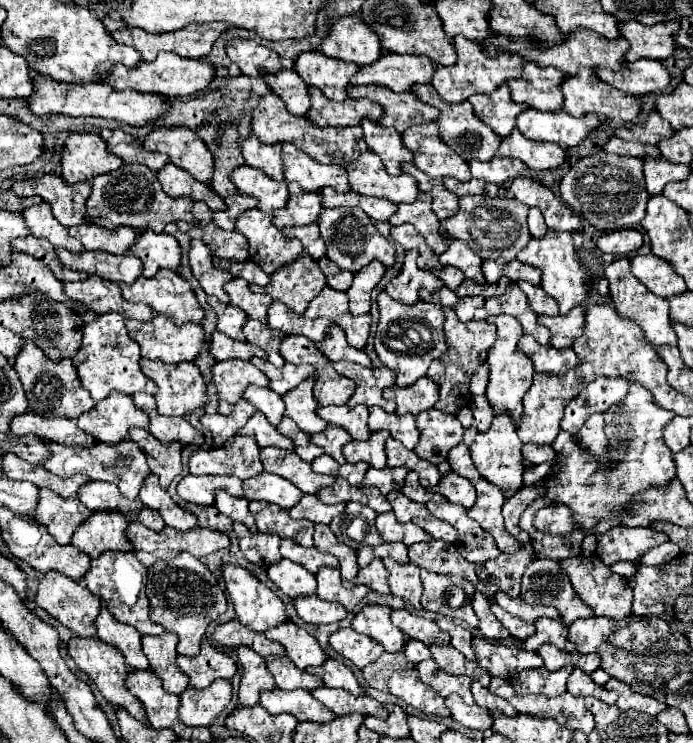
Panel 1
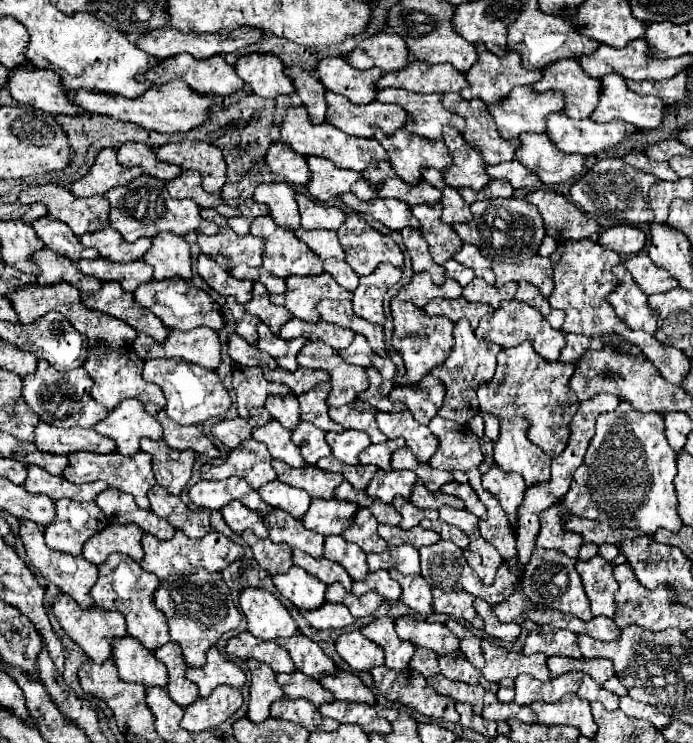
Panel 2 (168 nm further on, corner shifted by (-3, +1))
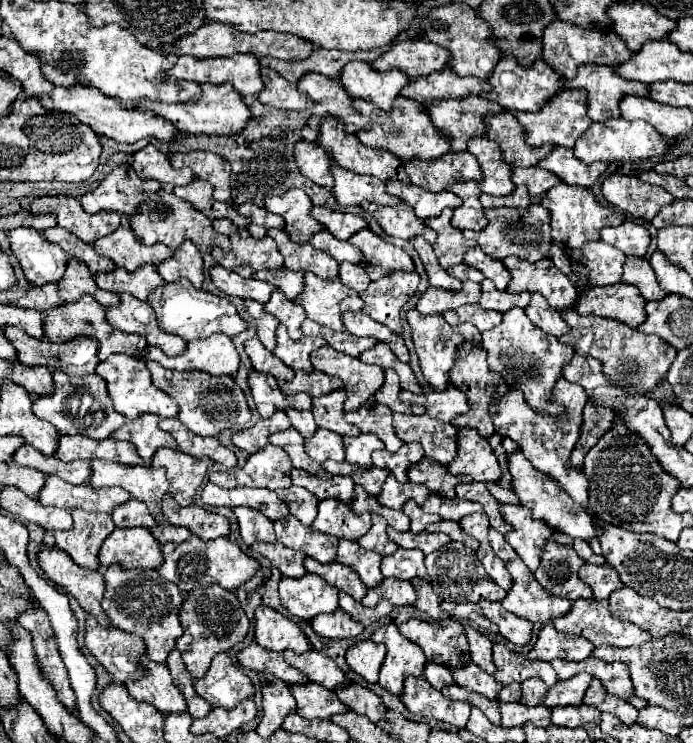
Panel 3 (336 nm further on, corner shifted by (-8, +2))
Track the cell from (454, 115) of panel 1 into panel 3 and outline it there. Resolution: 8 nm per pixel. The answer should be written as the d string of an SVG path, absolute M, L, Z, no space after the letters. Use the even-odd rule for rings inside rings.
M512 112L490 116L486 126L488 126L488 138L500 144L504 158L512 168L536 166L554 148L554 146L540 146L540 148L528 146L524 142L524 128L520 126L520 122L516 122L516 116Z

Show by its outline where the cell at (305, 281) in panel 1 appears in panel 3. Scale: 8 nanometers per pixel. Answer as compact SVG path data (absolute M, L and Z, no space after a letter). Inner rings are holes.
M306 274L304 282L306 288L294 302L300 304L306 310L308 318L318 324L330 326L332 330L344 330L342 314L358 312L364 308L358 292L344 286L340 278L322 280L316 274Z

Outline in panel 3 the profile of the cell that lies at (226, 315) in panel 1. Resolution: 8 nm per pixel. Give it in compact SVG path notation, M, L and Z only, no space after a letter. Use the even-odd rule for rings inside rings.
M260 310L260 318L256 318L256 324L258 324L258 338L260 338L260 342L270 352L274 352L274 348L276 348L276 328L278 328L280 322L272 314Z

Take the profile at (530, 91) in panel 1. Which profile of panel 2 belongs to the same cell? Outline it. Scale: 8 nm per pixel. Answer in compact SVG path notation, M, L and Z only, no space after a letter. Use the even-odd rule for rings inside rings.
M559 59L543 71L541 81L531 85L533 91L559 91L565 97L565 109L573 119L585 119L597 107L599 81L585 75L575 59Z

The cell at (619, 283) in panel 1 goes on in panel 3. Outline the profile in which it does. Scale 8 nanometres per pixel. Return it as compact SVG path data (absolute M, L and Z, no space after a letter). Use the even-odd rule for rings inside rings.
M620 282L586 290L576 304L576 312L582 316L596 314L602 318L612 318L632 328L638 328L646 320L644 304L646 300L640 298L636 286Z

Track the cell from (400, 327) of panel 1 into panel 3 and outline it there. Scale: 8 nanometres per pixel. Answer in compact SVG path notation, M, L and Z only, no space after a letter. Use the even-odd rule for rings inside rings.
M410 310L410 312L406 312L406 318L408 318L408 324L412 328L412 340L414 340L414 346L416 346L418 358L420 358L420 366L422 366L422 372L424 372L426 380L434 386L436 392L448 388L450 386L448 372L456 362L456 354L458 354L460 344L472 342L474 346L480 346L480 338L482 338L480 332L476 330L476 326L472 326L468 322L458 324L458 326L450 326L440 314L422 316L420 312Z

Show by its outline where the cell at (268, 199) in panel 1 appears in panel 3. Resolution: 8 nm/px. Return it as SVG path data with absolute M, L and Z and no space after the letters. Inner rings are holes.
M290 188L284 194L270 196L266 200L266 210L284 218L284 232L292 238L292 242L308 242L312 234L324 230L320 222L310 216L312 200L300 188Z

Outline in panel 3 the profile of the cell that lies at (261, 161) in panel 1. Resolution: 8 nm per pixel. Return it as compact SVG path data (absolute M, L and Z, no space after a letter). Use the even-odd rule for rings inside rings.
M302 140L296 144L296 164L300 172L322 188L334 186L332 174L330 174L330 168L334 166L334 162L330 156L332 154L328 154L328 150L324 150L322 146L316 146L316 142Z

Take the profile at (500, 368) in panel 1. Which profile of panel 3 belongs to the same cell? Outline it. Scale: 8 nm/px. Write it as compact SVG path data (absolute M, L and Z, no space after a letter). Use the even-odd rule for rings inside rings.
M514 452L508 460L510 464L510 474L512 474L512 488L518 494L520 502L532 510L532 518L546 522L548 526L554 526L556 530L570 534L572 538L582 538L582 540L590 540L596 536L596 528L592 524L592 516L586 514L586 510L576 504L562 488L556 480L544 476L542 472L538 472L536 468L530 466L530 462L524 458L524 454Z

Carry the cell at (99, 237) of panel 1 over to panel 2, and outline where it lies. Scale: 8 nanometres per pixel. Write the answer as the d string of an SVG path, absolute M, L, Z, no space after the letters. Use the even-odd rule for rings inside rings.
M105 227L95 233L87 233L81 237L83 247L93 247L101 257L125 263L133 259L141 259L145 251L151 247L151 239L137 239L135 243L127 243L113 227Z

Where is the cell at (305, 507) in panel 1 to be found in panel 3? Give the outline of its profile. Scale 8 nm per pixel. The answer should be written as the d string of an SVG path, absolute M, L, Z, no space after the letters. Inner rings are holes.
M328 498L318 504L318 516L312 524L312 530L318 530L322 534L330 534L336 538L348 538L356 540L364 536L372 526L372 520L368 514L354 514L350 506Z

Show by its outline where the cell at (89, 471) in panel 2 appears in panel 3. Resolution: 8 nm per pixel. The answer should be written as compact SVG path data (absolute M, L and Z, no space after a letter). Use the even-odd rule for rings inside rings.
M92 460L90 486L120 486L132 494L132 498L144 502L154 516L154 520L164 522L160 502L168 492L168 480L160 468L142 468L142 466L124 466L118 462Z

